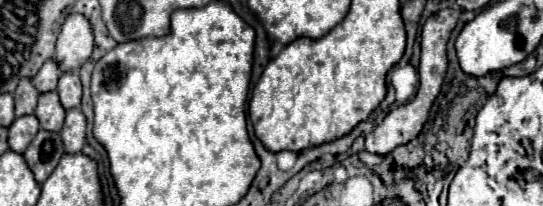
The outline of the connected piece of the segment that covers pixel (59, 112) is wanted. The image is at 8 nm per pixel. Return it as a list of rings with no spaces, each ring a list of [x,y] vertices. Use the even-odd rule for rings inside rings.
[[[44,92],[40,94],[38,98],[38,106],[36,106],[36,118],[40,120],[40,126],[44,130],[50,130],[50,132],[60,132],[62,124],[64,124],[64,106],[60,104],[60,96],[58,92]]]

